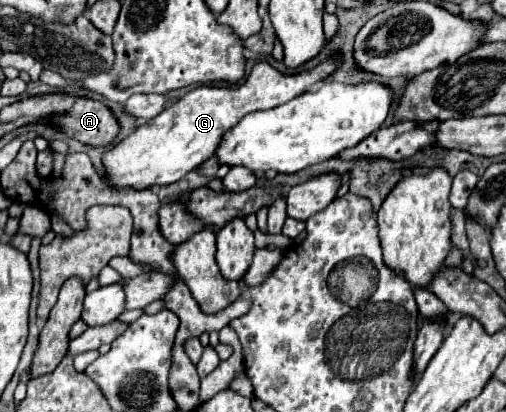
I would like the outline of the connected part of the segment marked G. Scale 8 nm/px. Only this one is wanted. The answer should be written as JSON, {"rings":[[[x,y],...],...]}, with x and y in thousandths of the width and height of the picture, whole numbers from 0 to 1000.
{"rings":[[[664,126],[617,170],[557,180],[526,146],[506,146],[482,199],[458,209],[391,209],[328,267],[324,252],[332,248],[332,228],[265,228],[249,243],[245,262],[277,291],[300,291],[273,306],[269,320],[206,374],[206,422],[217,432],[217,447],[233,456],[296,456],[304,447],[324,451],[352,442],[403,388],[423,379],[423,364],[431,364],[439,350],[443,325],[462,311],[494,267],[522,267],[530,257],[569,248],[585,228],[597,228],[644,194],[672,155],[676,131]]]}

